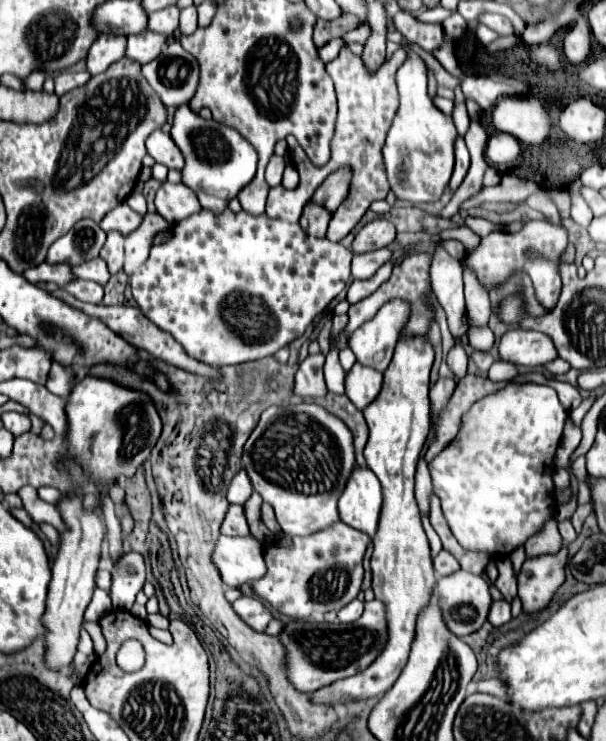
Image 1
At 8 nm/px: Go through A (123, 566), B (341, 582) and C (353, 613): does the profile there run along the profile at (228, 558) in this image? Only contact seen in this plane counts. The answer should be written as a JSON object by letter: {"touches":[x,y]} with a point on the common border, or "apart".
{"A":"apart","B":{"touches":[265,566]},"C":"apart"}

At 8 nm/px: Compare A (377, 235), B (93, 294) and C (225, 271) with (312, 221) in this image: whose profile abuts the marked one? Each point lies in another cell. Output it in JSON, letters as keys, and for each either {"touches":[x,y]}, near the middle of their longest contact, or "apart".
{"A":"apart","B":"apart","C":{"touches":[308,234]}}

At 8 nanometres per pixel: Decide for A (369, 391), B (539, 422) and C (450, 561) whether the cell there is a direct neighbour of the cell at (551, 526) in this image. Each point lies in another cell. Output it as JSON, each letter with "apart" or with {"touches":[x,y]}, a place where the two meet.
{"A":"apart","B":{"touches":[539,529]},"C":"apart"}

